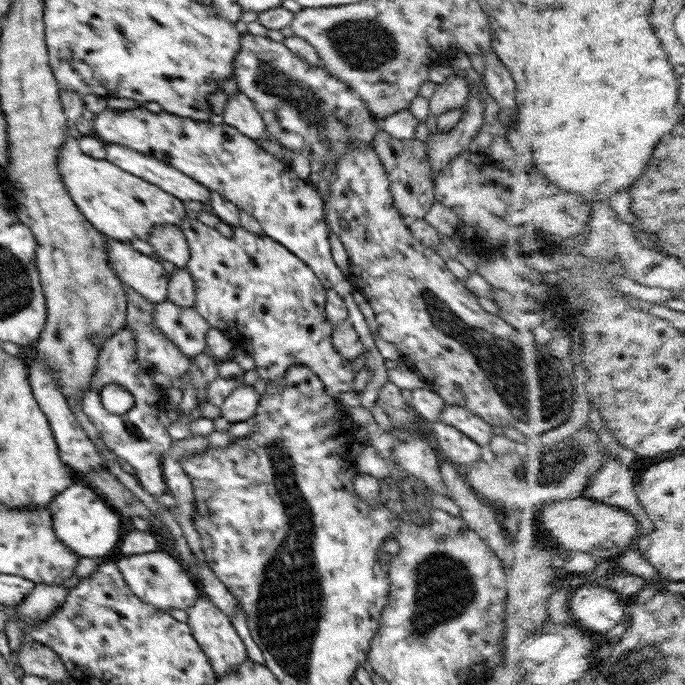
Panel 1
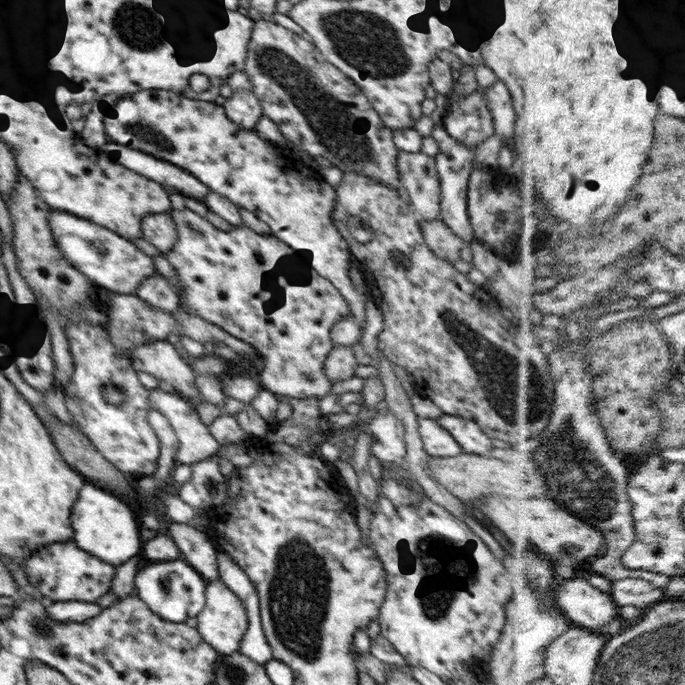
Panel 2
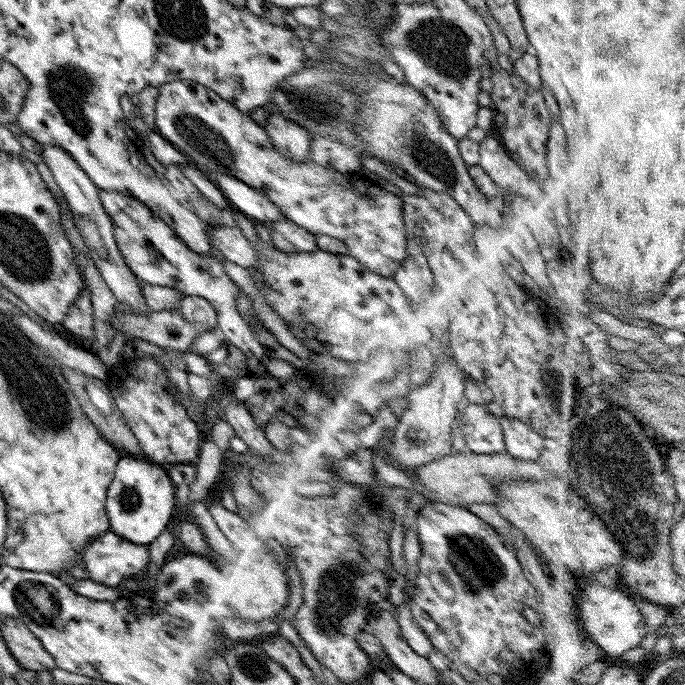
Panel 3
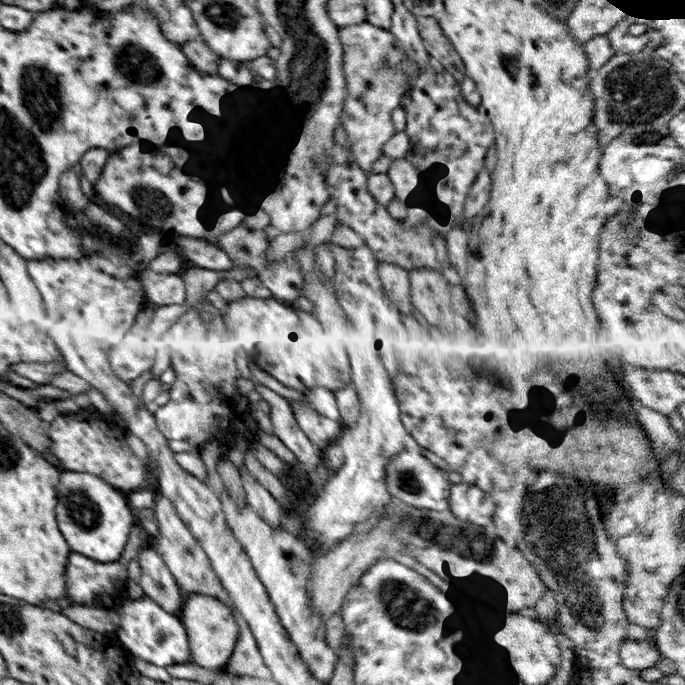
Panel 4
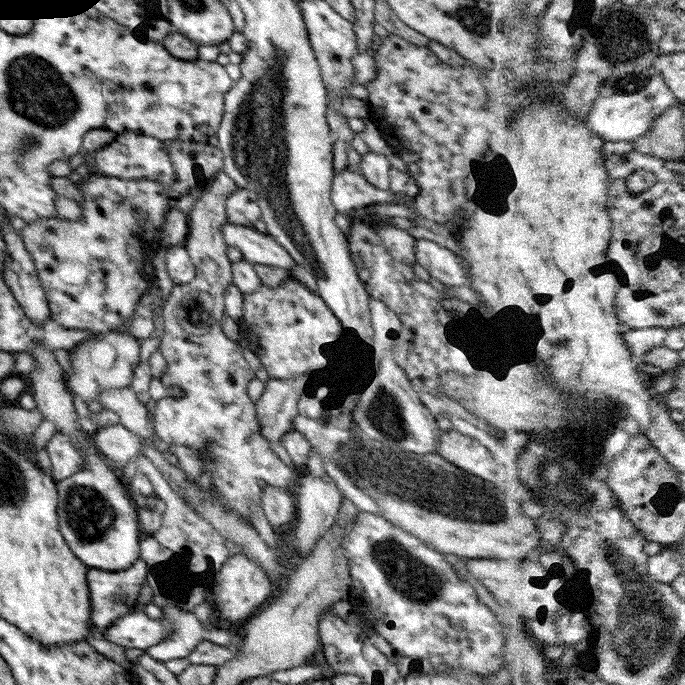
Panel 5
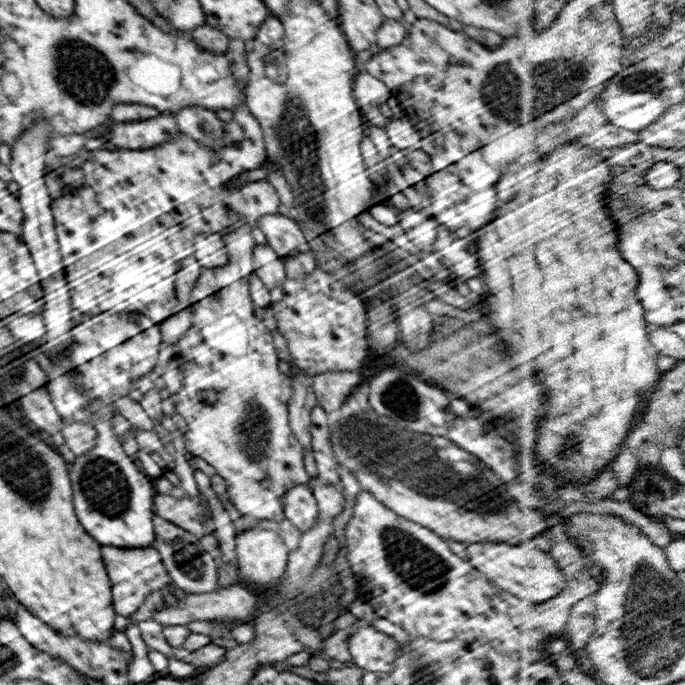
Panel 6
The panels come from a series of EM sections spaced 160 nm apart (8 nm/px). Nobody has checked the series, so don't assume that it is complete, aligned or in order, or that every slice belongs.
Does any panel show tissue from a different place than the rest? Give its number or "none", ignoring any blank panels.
none

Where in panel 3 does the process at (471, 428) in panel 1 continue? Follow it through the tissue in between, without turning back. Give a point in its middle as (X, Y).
(521, 440)

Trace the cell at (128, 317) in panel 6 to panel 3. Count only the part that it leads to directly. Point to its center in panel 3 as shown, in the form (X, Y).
(199, 313)

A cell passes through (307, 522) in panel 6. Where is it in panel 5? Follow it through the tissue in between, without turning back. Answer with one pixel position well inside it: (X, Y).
(279, 507)

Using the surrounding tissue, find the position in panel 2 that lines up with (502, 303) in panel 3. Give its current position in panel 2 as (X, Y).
(444, 303)

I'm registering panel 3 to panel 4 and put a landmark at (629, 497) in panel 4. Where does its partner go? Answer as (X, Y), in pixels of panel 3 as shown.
(675, 442)

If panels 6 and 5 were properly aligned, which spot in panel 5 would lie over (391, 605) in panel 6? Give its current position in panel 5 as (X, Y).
(381, 619)

